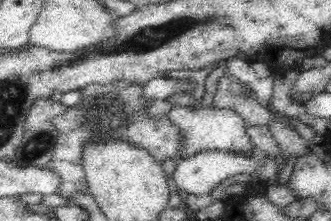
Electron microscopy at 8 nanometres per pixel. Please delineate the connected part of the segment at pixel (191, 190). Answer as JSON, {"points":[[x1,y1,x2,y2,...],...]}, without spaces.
{"points":[[215,151,215,153,197,153,189,159,179,160,177,167,175,167,172,177,179,187,180,191,186,195,207,195,215,185,219,185,223,179,227,177,233,177,233,175,239,175,239,173,255,173,259,175,260,180,264,186,268,186,277,182,277,162,275,160,263,157,263,154,259,152,254,153,254,158,244,157,244,155,234,155,233,153,222,153,221,151]]}

